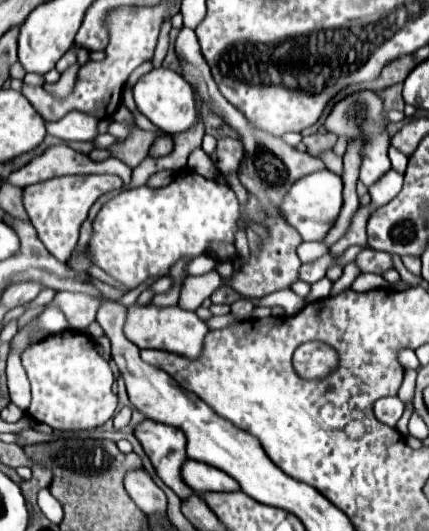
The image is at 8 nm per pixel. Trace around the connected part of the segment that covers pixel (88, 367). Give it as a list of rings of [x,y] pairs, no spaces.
[[[77,331],[49,335],[45,341],[25,349],[21,363],[31,383],[33,399],[29,415],[35,421],[47,423],[59,431],[77,431],[99,427],[113,417],[117,407],[117,395],[111,389],[113,373],[87,335]]]

